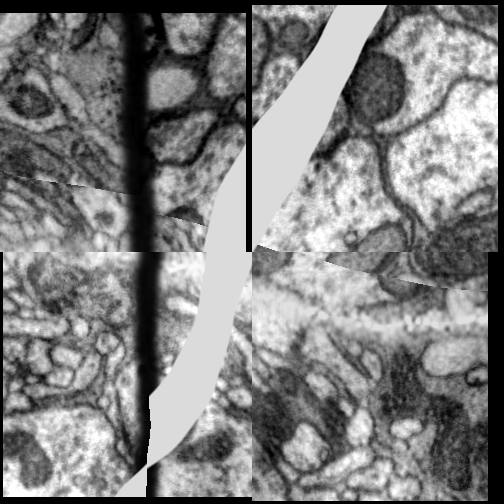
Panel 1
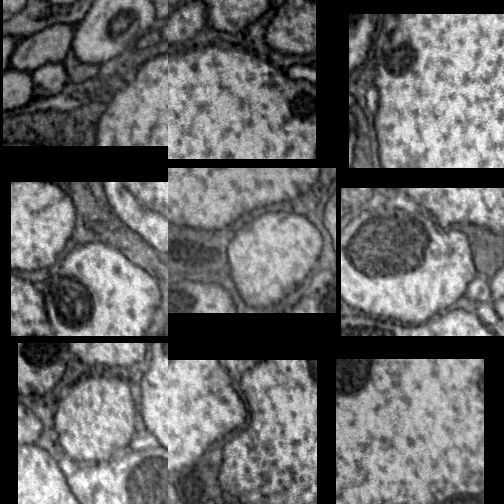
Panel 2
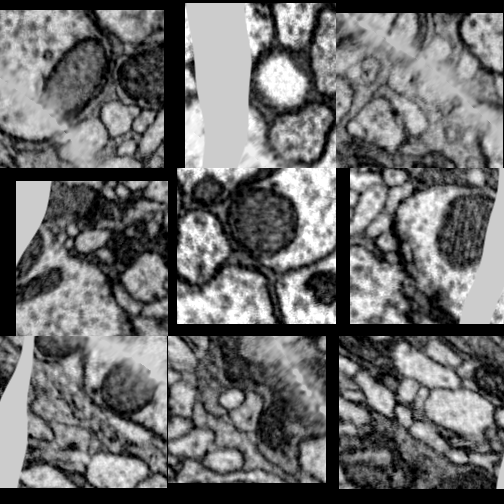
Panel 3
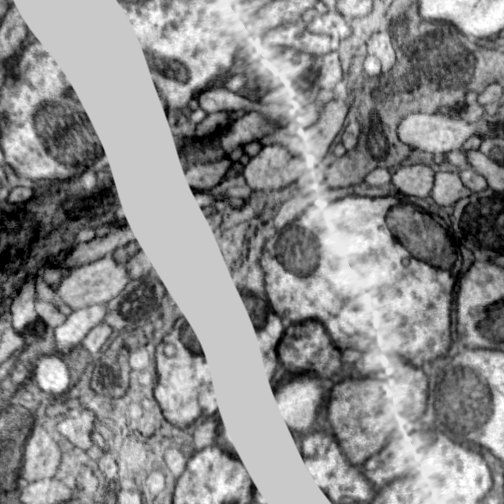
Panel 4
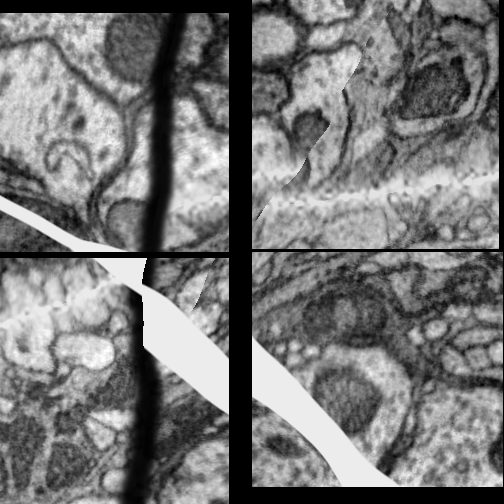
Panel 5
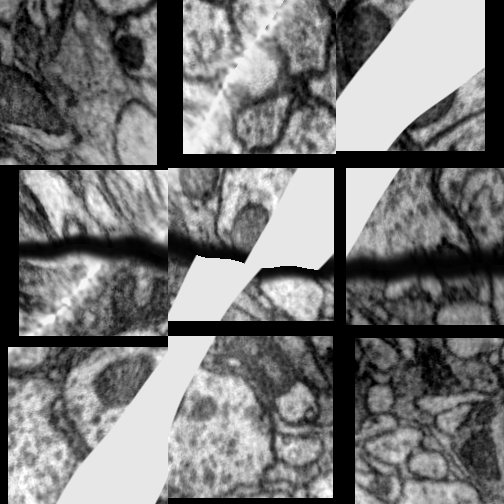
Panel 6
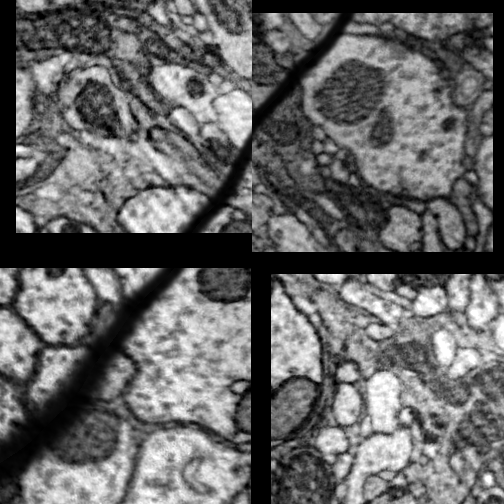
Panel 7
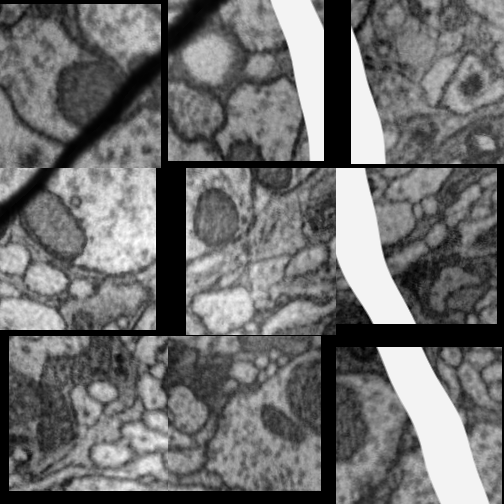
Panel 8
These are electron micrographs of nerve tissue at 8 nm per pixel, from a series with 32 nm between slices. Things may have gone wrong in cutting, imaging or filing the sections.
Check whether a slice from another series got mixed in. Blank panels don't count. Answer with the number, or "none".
2

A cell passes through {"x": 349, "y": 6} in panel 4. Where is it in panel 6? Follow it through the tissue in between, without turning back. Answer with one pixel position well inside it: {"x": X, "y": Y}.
{"x": 423, "y": 463}

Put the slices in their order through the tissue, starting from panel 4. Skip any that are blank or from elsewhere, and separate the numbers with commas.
4, 3, 8, 1, 7, 5, 6

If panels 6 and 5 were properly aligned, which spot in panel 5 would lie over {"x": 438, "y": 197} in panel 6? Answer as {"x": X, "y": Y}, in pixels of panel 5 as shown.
{"x": 122, "y": 162}

